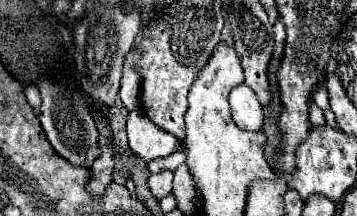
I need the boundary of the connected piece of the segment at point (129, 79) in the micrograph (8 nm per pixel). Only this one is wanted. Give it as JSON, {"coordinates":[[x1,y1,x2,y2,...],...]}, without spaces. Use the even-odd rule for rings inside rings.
{"coordinates":[[131,49,131,53,127,55,125,61,125,69,123,69,123,77,121,77,121,89,119,89,119,99,123,101,123,107,127,111,135,111,139,107,139,75,135,73,135,57,139,55,137,49]]}

